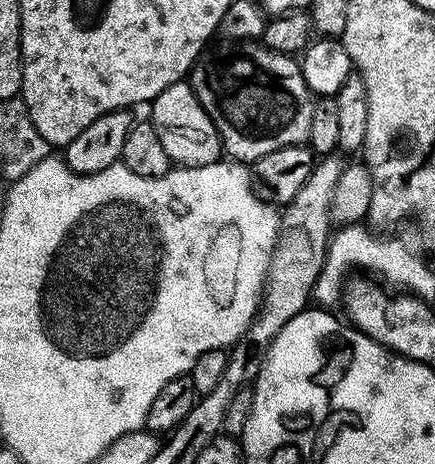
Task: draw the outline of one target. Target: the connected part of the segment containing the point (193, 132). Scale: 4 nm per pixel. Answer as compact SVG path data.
M185 80L168 86L154 101L151 101L150 110L152 110L150 122L154 125L171 163L179 167L195 168L217 163L221 159L224 149L219 132L202 103L199 102L189 81Z

